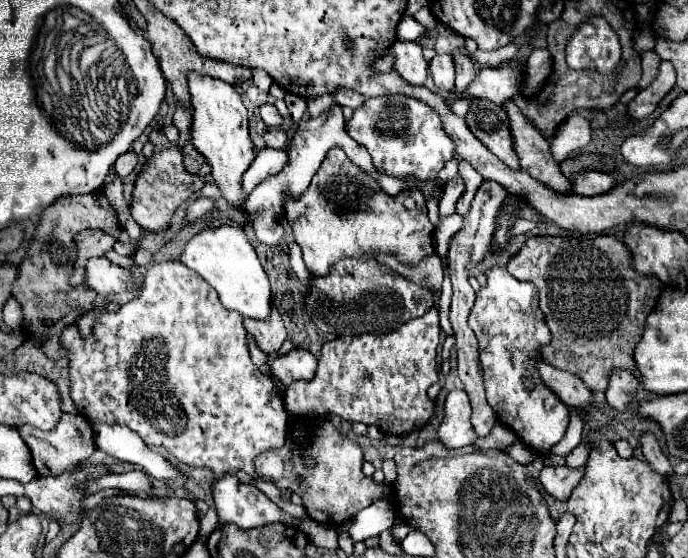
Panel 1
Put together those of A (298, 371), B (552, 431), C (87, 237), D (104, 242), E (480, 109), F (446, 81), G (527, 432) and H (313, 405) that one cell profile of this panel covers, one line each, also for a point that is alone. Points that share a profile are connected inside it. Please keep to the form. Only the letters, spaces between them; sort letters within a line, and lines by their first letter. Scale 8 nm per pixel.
A
B G
C D
E
F
H

